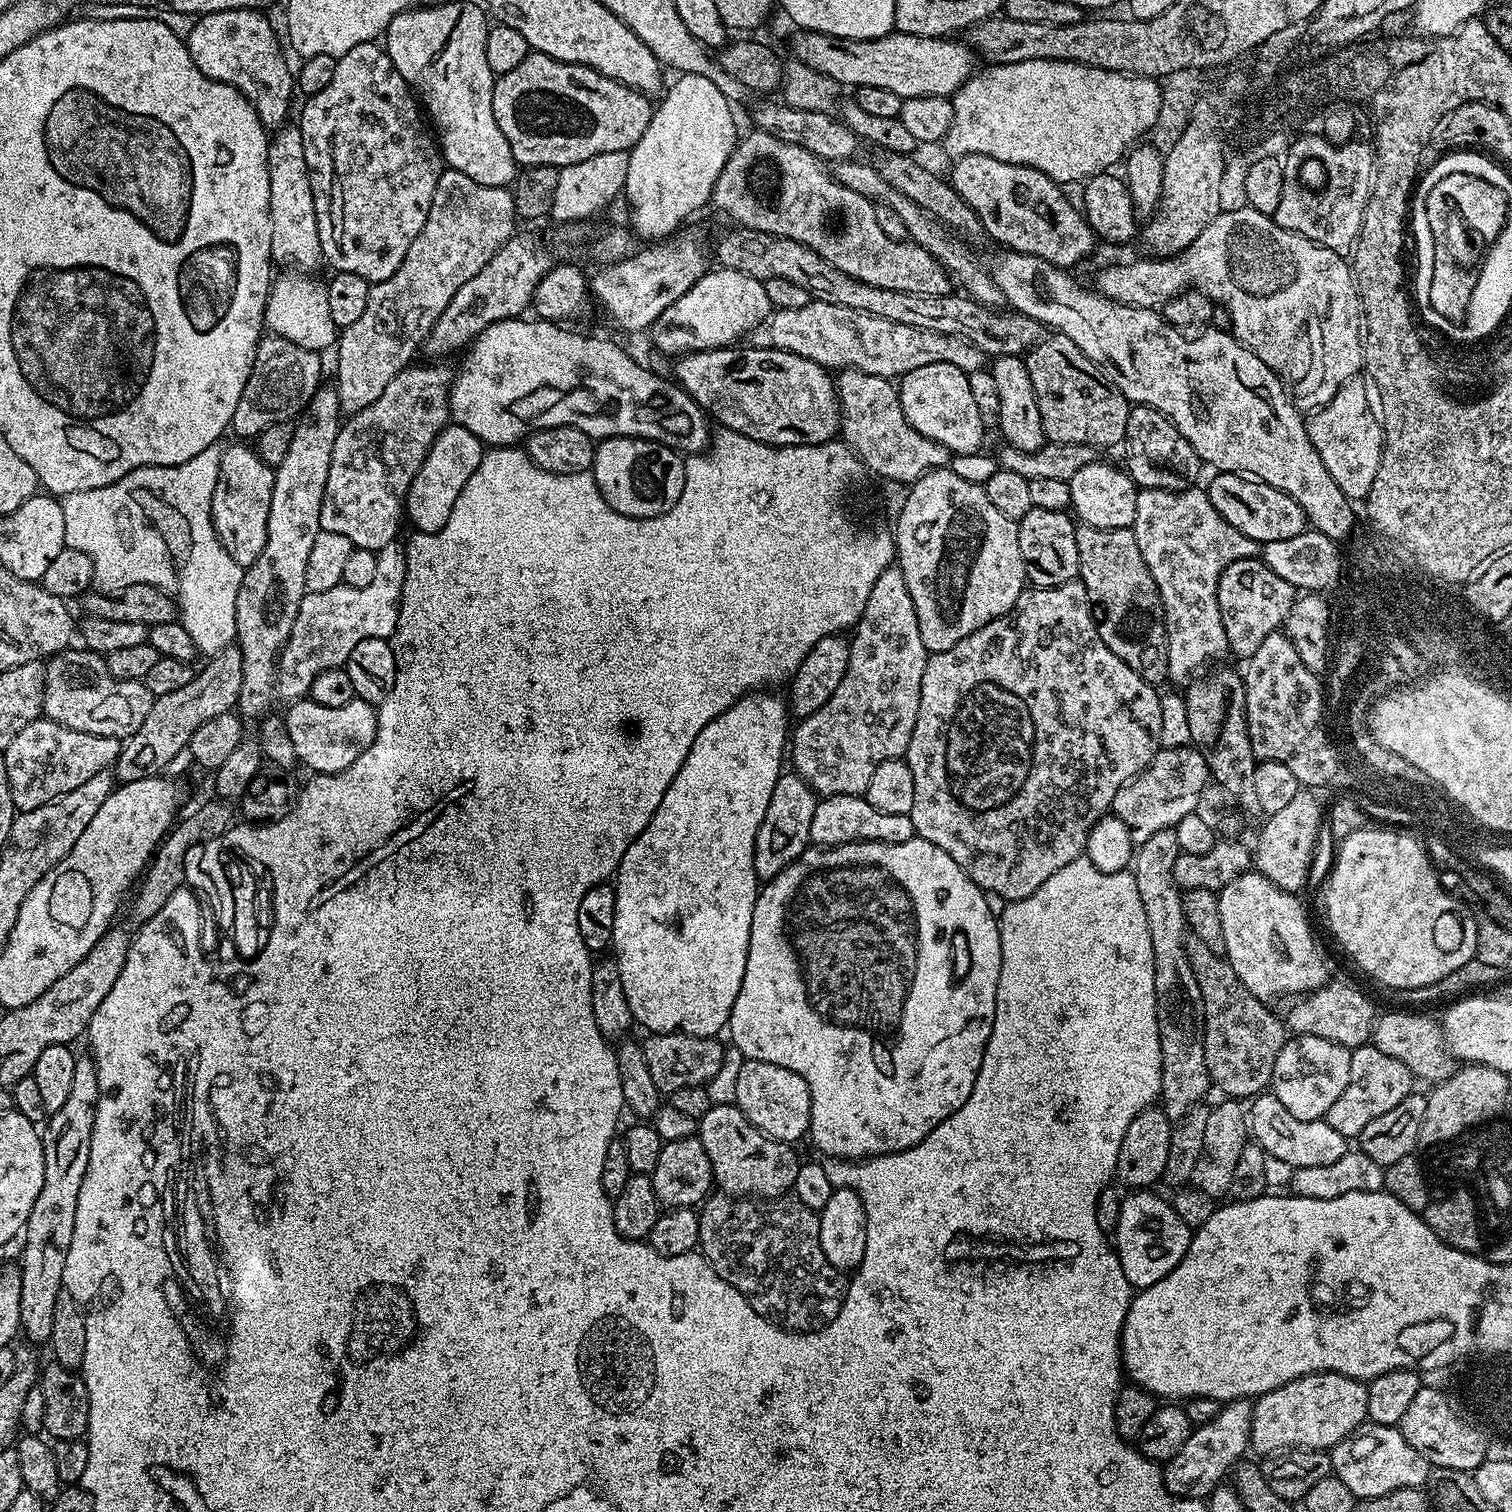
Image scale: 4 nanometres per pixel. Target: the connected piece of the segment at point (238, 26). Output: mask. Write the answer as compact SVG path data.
M255 8L205 12L193 23L186 43L190 58L194 58L194 66L198 66L206 78L237 88L252 103L265 129L276 130L287 121L284 119L292 108L294 72L288 69L280 40L264 15Z

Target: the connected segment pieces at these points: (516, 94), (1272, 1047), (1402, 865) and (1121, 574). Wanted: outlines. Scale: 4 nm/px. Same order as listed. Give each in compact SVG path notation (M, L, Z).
M529 51L528 56L522 58L519 66L514 66L514 70L510 70L510 74L502 74L495 77L492 86L492 101L494 102L494 118L498 122L498 130L502 130L502 134L506 134L506 142L510 142L510 150L514 154L517 165L524 168L554 166L561 169L570 166L574 162L586 162L586 158L594 158L594 154L628 152L638 142L638 138L642 138L642 134L646 134L646 130L650 126L650 118L654 111L653 101L649 97L638 90L634 90L630 86L626 86L622 82L614 82L614 78L606 78L602 74L598 74L598 70L590 70L581 64L562 62L561 60L550 58L541 52L534 51Z
M1189 935L1186 940L1190 966L1194 970L1194 978L1202 990L1204 1003L1204 1053L1206 1054L1206 1070L1209 1081L1224 1091L1228 1098L1255 1098L1271 1085L1274 1074L1274 1062L1278 1062L1278 1050L1282 1050L1286 1039L1286 1024L1271 1012L1269 1005L1259 1000L1244 983L1234 974L1224 956L1214 954L1206 942L1198 942L1198 938Z
M1367 826L1339 841L1336 861L1332 864L1332 873L1328 876L1328 885L1324 888L1324 908L1328 911L1328 924L1336 935L1336 940L1348 951L1348 956L1368 976L1373 976L1384 988L1417 988L1430 986L1430 982L1438 982L1438 978L1446 978L1446 974L1458 970L1458 966L1466 966L1476 955L1476 916L1468 913L1446 889L1440 885L1436 877L1437 869L1421 841L1400 830L1387 830L1382 826Z
M1076 524L1078 554L1080 555L1080 581L1086 586L1088 603L1092 606L1092 617L1098 630L1098 638L1130 666L1147 684L1160 686L1168 680L1168 643L1164 629L1164 612L1160 607L1160 592L1156 589L1154 578L1138 550L1138 542L1131 528L1102 530L1089 524Z

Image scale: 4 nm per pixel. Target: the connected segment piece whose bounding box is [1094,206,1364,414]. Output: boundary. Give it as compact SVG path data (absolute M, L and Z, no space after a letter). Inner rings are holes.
M1247 206L1232 208L1229 212L1228 209L1222 210L1214 218L1214 222L1210 222L1210 226L1206 226L1206 230L1202 230L1202 234L1198 234L1198 238L1189 248L1167 258L1147 259L1132 260L1129 264L1112 264L1109 268L1102 269L1096 276L1095 291L1114 302L1125 304L1126 306L1134 306L1135 308L1162 306L1166 301L1173 300L1180 295L1182 290L1195 289L1195 291L1201 292L1206 298L1212 300L1213 305L1224 308L1230 314L1230 322L1232 323L1230 331L1232 335L1245 348L1251 348L1254 354L1258 354L1258 358L1262 358L1262 362L1266 362L1266 366L1270 366L1270 370L1279 376L1281 384L1284 385L1288 395L1292 397L1292 403L1300 409L1301 413L1308 414L1317 408L1327 406L1334 398L1334 394L1338 394L1341 386L1361 371L1362 362L1358 357L1358 352L1364 349L1362 309L1360 307L1359 292L1356 289L1356 277L1352 274L1349 261L1345 257L1338 255L1334 250L1330 250L1321 244L1315 244L1314 241L1302 234L1294 234L1290 230L1278 226L1273 217Z

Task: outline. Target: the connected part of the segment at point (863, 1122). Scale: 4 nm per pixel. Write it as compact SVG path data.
M913 838L897 844L883 844L882 842L870 842L869 840L855 840L852 844L835 844L833 848L823 846L809 846L790 866L786 866L773 880L767 881L756 893L756 905L754 906L754 918L750 926L750 946L746 958L746 974L742 978L742 990L738 990L738 998L734 998L734 1010L730 1014L726 1025L727 1035L732 1035L731 1047L737 1048L745 1060L757 1060L758 1062L770 1062L774 1066L782 1066L794 1070L802 1078L806 1078L806 1086L810 1086L810 1140L816 1143L816 1148L836 1160L867 1160L870 1156L882 1154L894 1154L922 1142L934 1126L946 1122L966 1098L974 1090L974 1078L978 1078L978 1070L982 1066L982 1058L986 1054L986 1042L992 1033L994 1026L994 1010L996 1009L996 995L998 994L998 916L988 905L989 897L983 888L979 888L970 877L964 873L962 866L946 854L946 850L938 850L930 842Z

